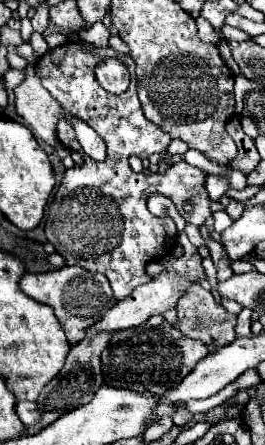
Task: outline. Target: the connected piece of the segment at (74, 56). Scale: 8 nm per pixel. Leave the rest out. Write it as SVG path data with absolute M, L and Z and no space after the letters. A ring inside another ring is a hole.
M62 44L38 58L36 76L40 78L42 86L62 104L64 110L82 118L100 134L108 152L104 162L96 162L90 156L84 156L80 170L74 166L72 170L64 172L62 184L46 214L46 238L50 244L54 244L56 252L66 258L66 264L76 264L90 272L102 272L110 280L116 300L122 300L142 282L150 282L146 264L170 254L178 244L174 222L170 218L154 216L146 208L148 196L156 192L168 196L176 204L178 212L182 212L184 200L192 200L196 204L196 212L192 212L192 216L202 216L200 220L192 222L202 226L212 216L210 198L204 188L206 172L186 162L162 174L136 174L130 170L128 156L136 154L144 158L156 152L164 152L170 144L170 136L154 126L154 122L150 122L140 108L135 62L130 56L124 56L112 48L96 48L94 52L88 52L82 44ZM106 56L120 58L130 68L130 88L120 96L106 92L96 82L94 68Z

